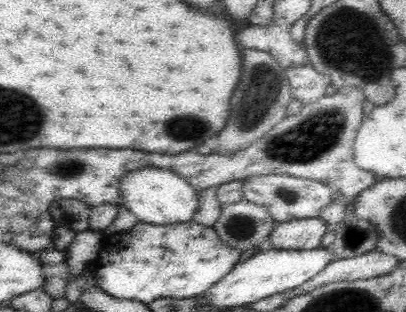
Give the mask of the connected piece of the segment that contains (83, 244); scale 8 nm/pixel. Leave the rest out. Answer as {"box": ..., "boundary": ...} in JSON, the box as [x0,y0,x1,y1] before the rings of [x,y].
{"box":[65,229,101,278],"boundary":[[[86,229],[82,233],[78,232],[74,241],[65,249],[65,262],[72,278],[90,271],[91,267],[96,270],[95,260],[101,250],[101,237],[101,231]]]}

